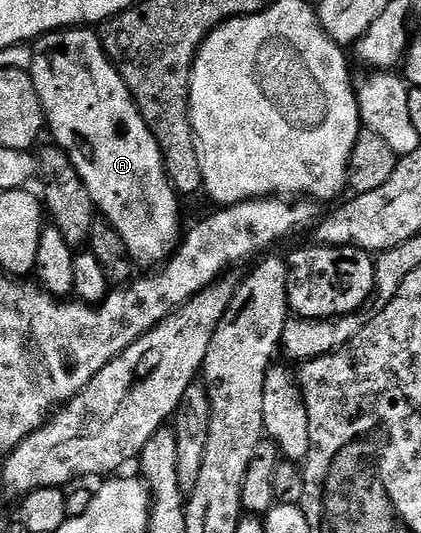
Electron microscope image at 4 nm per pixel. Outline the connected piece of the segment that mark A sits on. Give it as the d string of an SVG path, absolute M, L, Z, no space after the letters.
M70 28L55 30L36 39L31 73L35 92L39 92L45 109L48 133L53 133L52 141L67 152L87 192L91 192L91 200L100 217L123 236L123 244L127 244L127 252L138 267L157 268L168 262L183 238L182 199L165 170L165 161L151 128L147 128L120 72L105 55L100 33L93 28Z

